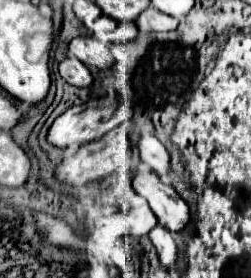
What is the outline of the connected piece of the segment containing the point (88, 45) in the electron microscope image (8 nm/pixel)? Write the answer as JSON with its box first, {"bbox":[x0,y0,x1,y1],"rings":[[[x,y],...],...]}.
{"bbox":[68,37,114,69],"rings":[[[74,37],[68,45],[70,53],[76,55],[84,65],[94,65],[98,69],[108,69],[112,67],[114,59],[110,55],[110,51],[106,49],[106,45],[102,45],[100,41],[92,39],[92,37]]]}

